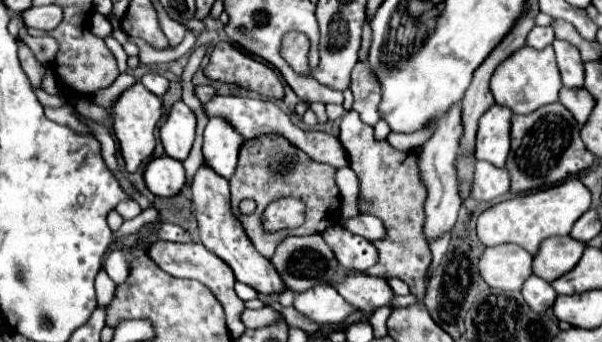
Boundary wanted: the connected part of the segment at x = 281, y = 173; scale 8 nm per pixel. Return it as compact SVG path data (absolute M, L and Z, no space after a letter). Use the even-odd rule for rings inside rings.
M267 134L267 136L247 140L241 146L239 166L229 180L229 184L231 184L231 208L233 208L233 214L241 220L249 240L253 242L253 246L257 248L259 254L263 254L265 258L271 258L277 244L281 244L281 240L285 240L287 236L321 234L325 228L339 224L341 194L339 194L339 188L337 188L337 182L335 182L335 172L337 172L337 168L313 162L309 156L305 156L305 152L301 152L299 148L289 144L283 136ZM281 196L303 198L303 202L307 204L305 224L295 228L295 230L265 232L263 226L261 226L261 214L271 200L277 200ZM243 198L251 198L257 204L257 210L251 216L245 216L245 214L239 212L239 202Z

